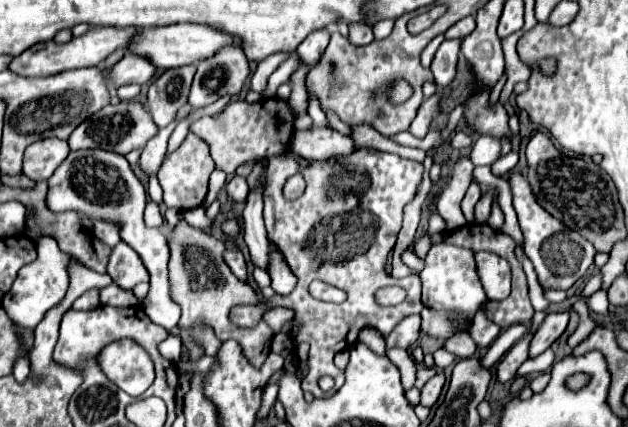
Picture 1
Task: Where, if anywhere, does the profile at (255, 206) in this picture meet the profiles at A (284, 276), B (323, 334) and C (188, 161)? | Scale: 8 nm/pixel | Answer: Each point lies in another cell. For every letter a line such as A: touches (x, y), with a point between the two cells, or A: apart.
A: touches (268, 257)
B: touches (262, 214)
C: apart

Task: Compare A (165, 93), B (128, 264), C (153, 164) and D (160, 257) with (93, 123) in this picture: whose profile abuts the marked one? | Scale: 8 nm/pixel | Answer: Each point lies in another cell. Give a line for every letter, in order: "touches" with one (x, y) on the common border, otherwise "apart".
A: touches (151, 116)
B: apart
C: touches (149, 140)
D: touches (99, 148)

